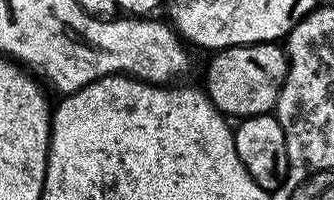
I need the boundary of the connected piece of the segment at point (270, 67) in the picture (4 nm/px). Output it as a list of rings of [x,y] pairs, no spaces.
[[[279,43],[221,48],[208,64],[208,97],[225,117],[266,116],[275,109],[288,73],[288,54]]]

